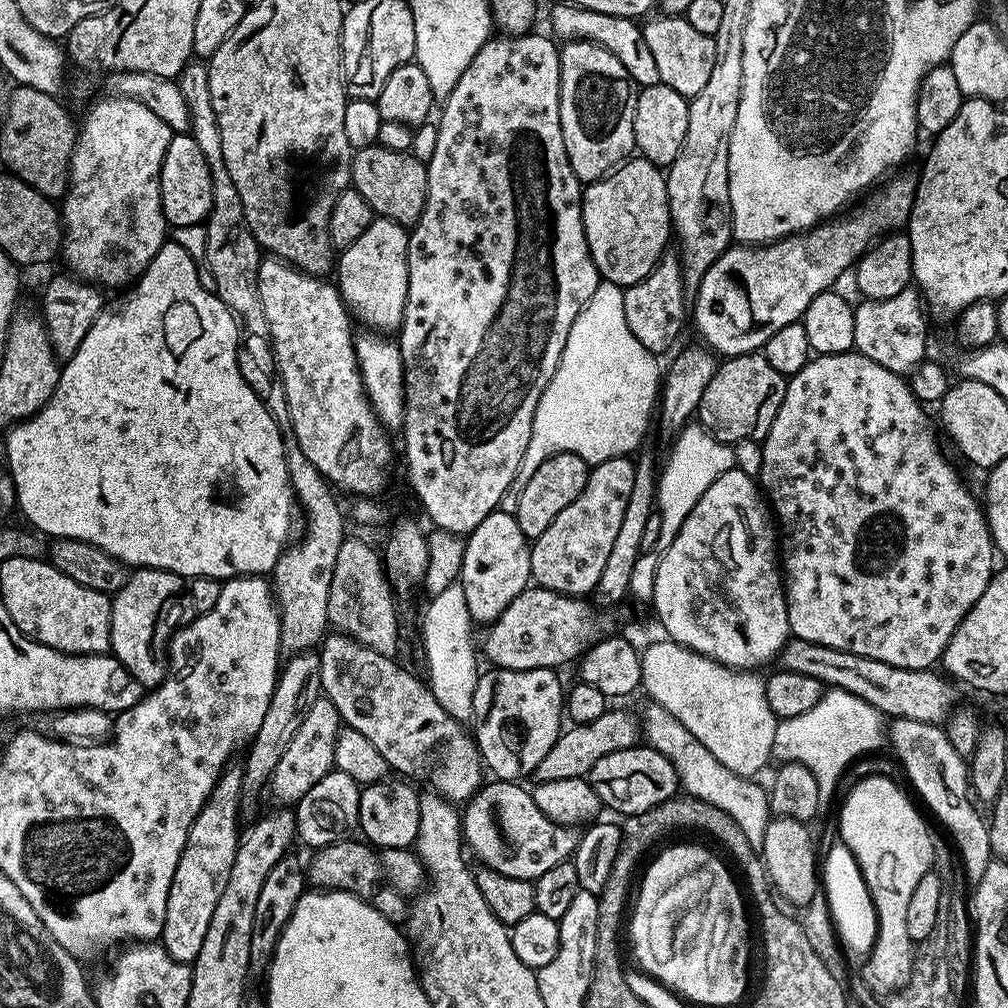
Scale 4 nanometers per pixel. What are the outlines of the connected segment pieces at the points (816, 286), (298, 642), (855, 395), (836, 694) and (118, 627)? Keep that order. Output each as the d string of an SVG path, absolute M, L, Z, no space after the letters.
M903 172L889 175L849 220L828 218L806 232L783 236L770 244L729 246L706 270L694 292L696 332L704 339L701 341L717 357L741 356L761 351L782 326L803 321L810 302L818 294L829 291L835 285L832 283L881 237L907 225L917 177Z
M287 418L279 421L280 433L284 437L284 452L288 463L288 473L292 479L292 488L296 492L296 499L302 505L302 516L308 519L308 529L304 532L304 537L300 541L289 543L284 553L278 558L276 567L270 573L270 583L274 589L274 599L280 609L280 646L285 653L295 654L315 649L323 641L329 631L328 607L330 606L330 582L334 578L334 562L338 558L338 549L342 547L342 542L346 538L344 532L345 513L342 511L342 504L336 501L333 485L329 484L324 476L302 454L295 436L292 435L292 424Z
M853 350L830 354L829 356L823 354L813 355L808 364L802 366L802 370L798 370L798 374L787 377L787 381L788 385L786 386L786 394L782 398L782 406L778 410L767 436L762 441L764 453L762 454L762 470L758 477L758 484L770 505L771 511L774 513L775 519L778 521L778 548L782 553L782 575L784 578L784 591L788 597L788 626L791 635L797 640L818 642L818 646L834 646L834 650L850 650L850 654L862 654L866 658L878 658L878 662L886 662L890 666L898 666L906 670L931 669L935 665L932 663L935 660L937 663L943 657L944 647L950 642L954 630L960 625L967 612L972 609L974 602L978 602L978 598L982 598L982 590L986 590L986 586L994 575L994 567L992 568L994 545L992 535L988 529L988 517L984 515L981 501L977 497L976 500L972 497L971 490L960 481L955 466L944 457L944 452L940 449L939 442L936 441L936 432L932 429L927 414L924 413L924 410L926 410L925 405L916 399L909 387L909 381L905 377L886 370L886 366L878 366L878 362L870 362L870 358L866 358L861 352Z
M828 688L824 697L818 702L818 706L806 710L806 714L798 714L798 718L794 718L790 722L790 728L792 728L793 738L800 743L799 763L806 765L814 774L814 778L818 778L820 803L824 806L828 806L828 803L831 802L840 775L843 772L847 773L853 762L872 754L872 751L883 740L884 743L886 740L886 720L882 713L874 706L870 706L870 702L862 702L862 698L858 698L841 688Z
M142 568L133 571L125 584L112 596L110 614L110 652L116 660L132 675L141 689L156 688L166 675L166 649L173 632L184 627L190 612L185 605L189 603L185 577L177 572L165 572L163 568Z

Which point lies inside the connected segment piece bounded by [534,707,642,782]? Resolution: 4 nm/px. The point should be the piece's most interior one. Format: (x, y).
(580, 745)

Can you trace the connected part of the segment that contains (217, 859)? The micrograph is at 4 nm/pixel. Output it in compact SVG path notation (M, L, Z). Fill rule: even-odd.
M229 766L218 778L210 798L202 806L198 818L190 826L190 834L186 838L186 846L182 850L182 858L178 858L178 870L174 870L174 882L170 882L170 894L166 898L166 922L162 945L170 958L180 963L191 965L198 958L198 950L202 950L202 942L206 939L206 930L210 927L210 918L214 918L214 910L218 906L218 898L222 898L222 890L226 890L226 881L230 878L230 866L234 866L234 854L240 844L236 820L241 819L240 791L242 790L243 767Z

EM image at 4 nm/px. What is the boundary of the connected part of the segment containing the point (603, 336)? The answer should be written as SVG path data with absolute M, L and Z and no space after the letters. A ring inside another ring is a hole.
M601 279L594 294L590 294L590 302L586 302L578 318L574 318L570 334L566 334L562 358L546 390L542 390L542 398L538 398L526 454L522 454L522 462L518 466L514 482L508 492L502 494L499 511L515 513L516 499L522 494L526 482L530 482L534 470L538 470L538 466L542 466L548 456L569 452L578 454L578 458L582 458L590 466L595 466L610 458L628 456L632 451L635 453L641 447L639 444L643 442L648 427L651 424L653 427L654 413L658 408L658 397L662 389L662 368L656 365L656 360L657 353L646 350L646 346L642 346L642 342L634 338L630 326L626 326L624 289L619 284Z

